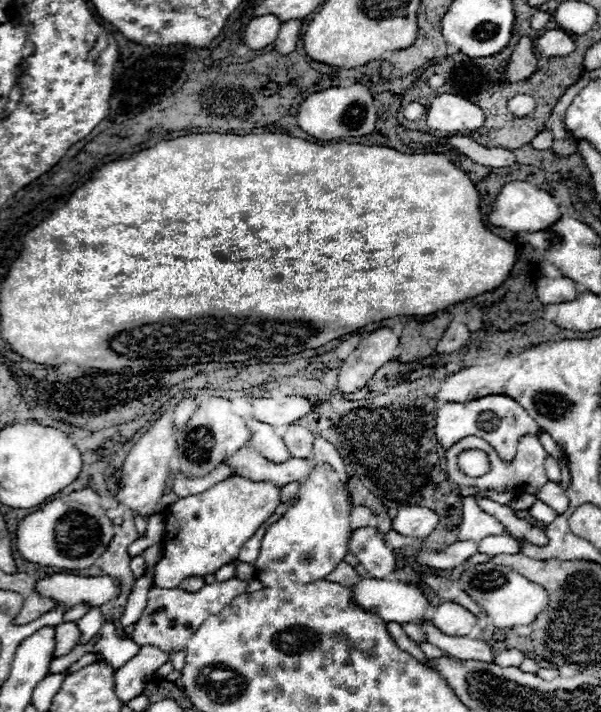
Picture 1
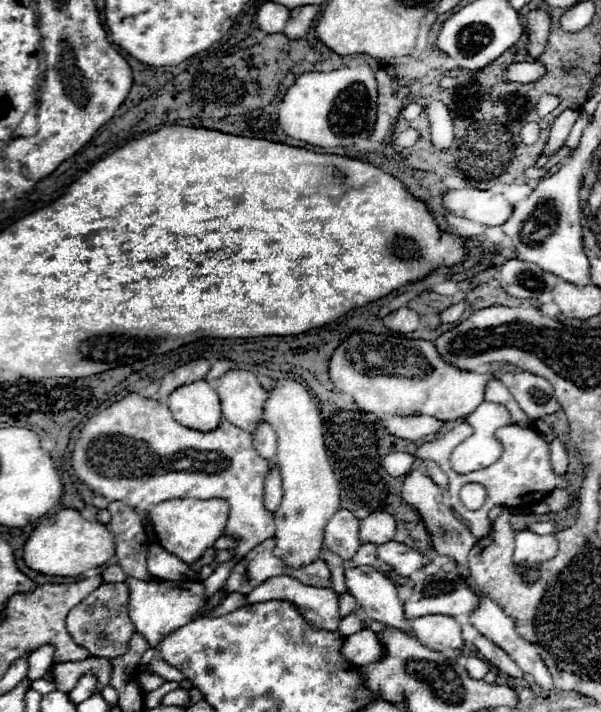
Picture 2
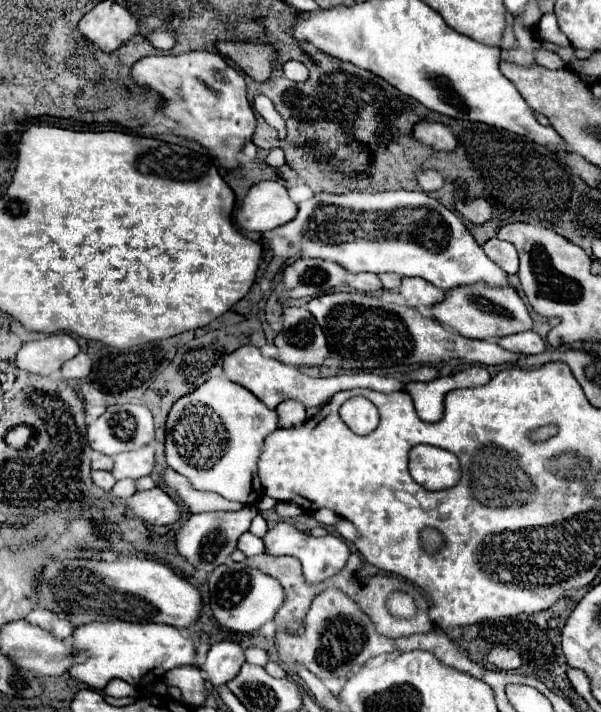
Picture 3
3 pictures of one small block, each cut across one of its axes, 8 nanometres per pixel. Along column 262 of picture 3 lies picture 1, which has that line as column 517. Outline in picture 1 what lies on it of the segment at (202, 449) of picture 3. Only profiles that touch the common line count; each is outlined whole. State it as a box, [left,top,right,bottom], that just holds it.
[434,394,540,462]

